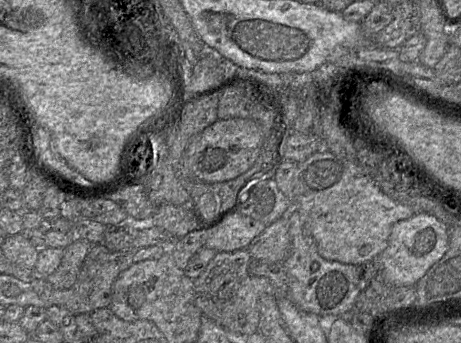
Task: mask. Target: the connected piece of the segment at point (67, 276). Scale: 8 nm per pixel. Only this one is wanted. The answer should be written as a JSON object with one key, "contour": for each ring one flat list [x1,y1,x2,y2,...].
{"contour":[[78,239,64,248,58,268,45,279,59,289,70,288,78,278,83,262,93,244]]}

